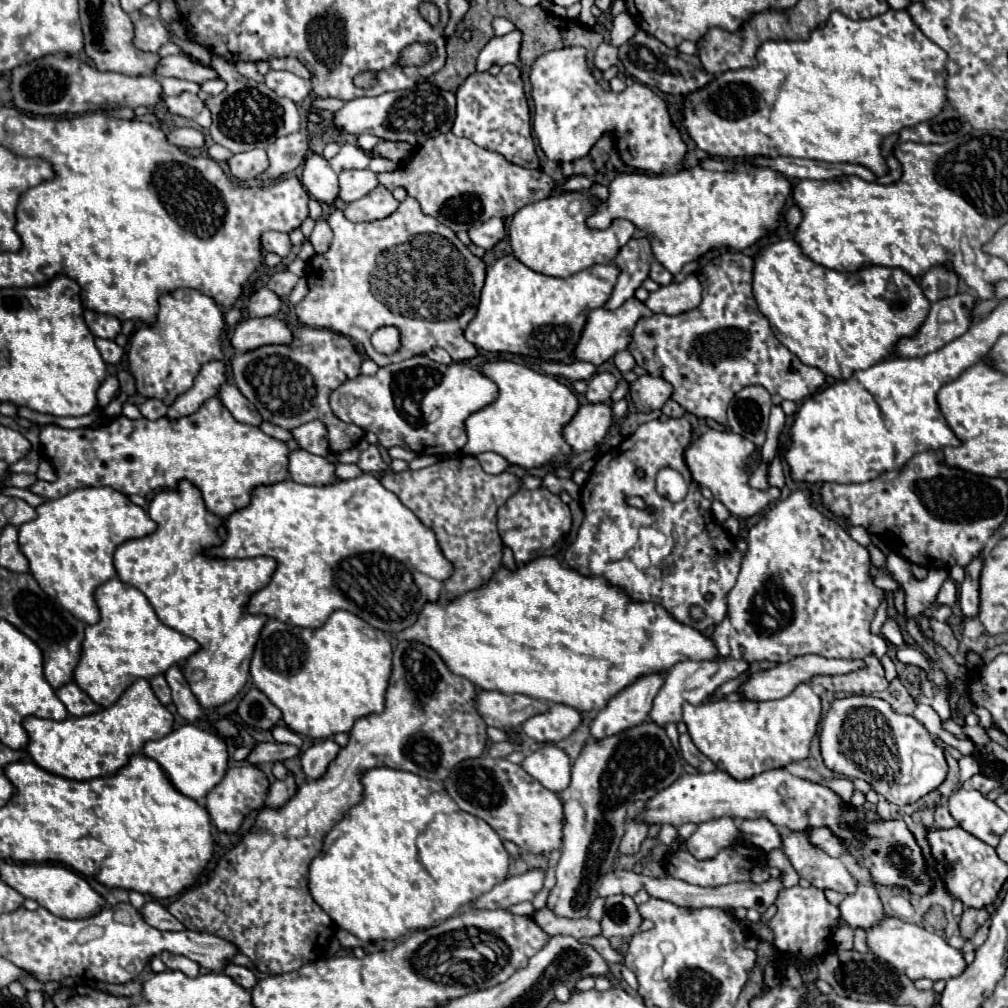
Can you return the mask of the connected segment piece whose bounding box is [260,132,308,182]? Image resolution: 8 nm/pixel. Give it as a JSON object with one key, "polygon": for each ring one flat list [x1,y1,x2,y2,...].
{"polygon":[[300,132,288,134,284,138,278,138,266,152,270,166,268,170,264,170,264,174,260,174,262,182,276,180,280,176,294,172,308,154,308,140]]}

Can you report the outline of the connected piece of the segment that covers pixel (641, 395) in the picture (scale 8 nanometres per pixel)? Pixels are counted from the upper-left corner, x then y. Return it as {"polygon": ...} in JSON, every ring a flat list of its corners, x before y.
{"polygon":[[650,374,638,376,634,382,628,384,628,388,632,394,632,404,638,412,660,410,672,394,672,386,666,380,654,378]]}

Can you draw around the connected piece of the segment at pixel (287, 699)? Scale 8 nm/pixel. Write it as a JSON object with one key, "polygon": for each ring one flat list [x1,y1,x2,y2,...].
{"polygon":[[334,610,328,620,324,622,322,628,298,628,298,626,292,626,292,624,284,624,280,620,274,620,270,618,266,622,266,626,262,628,260,632,260,638,258,638,258,644,256,644,256,650,254,650,254,656,252,656,252,662,250,662,250,676,252,676,252,682,256,688,260,688,274,706,280,708,282,712,282,718,284,718,284,724,294,730,296,734,304,734,304,736,310,736,310,738,316,738,316,740,326,740,326,738,332,738,334,734,338,732,350,732,352,724,356,718,360,716,368,716,372,712,382,712,384,710,384,692,388,688,388,678,390,678,390,670,392,670,392,646,386,638,386,634,382,630,373,628,368,623,364,622,362,618,356,616,352,612,346,612,346,610]]}

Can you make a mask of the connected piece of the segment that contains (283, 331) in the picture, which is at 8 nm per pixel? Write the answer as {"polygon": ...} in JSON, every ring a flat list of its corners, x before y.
{"polygon":[[276,316,268,318,248,318,236,324,232,332,232,346,238,352,248,352,266,344,288,344,292,340,286,322]]}

